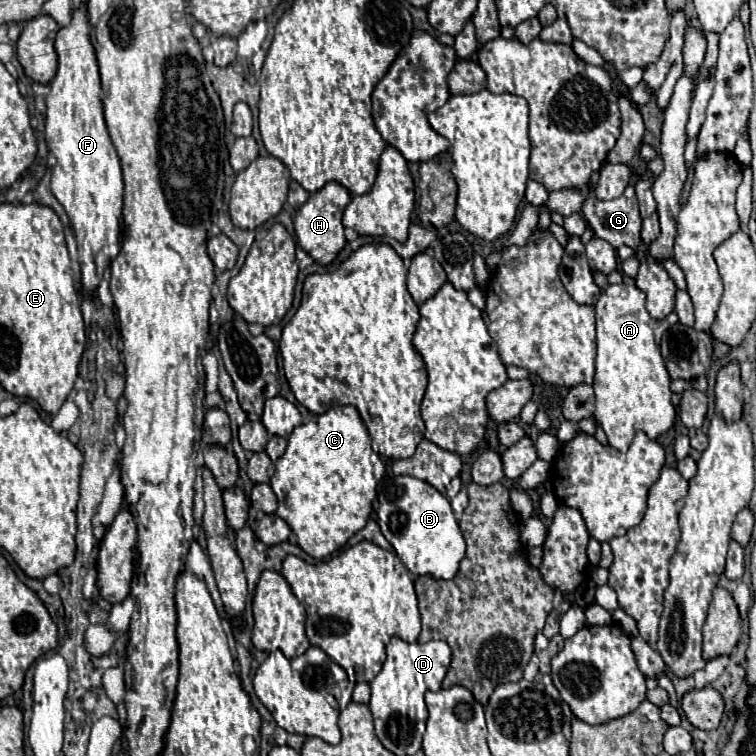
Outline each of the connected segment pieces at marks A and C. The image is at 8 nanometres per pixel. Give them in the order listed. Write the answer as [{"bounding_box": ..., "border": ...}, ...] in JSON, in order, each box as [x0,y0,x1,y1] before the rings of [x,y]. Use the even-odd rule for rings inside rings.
[{"bounding_box":[595,284,677,452],"border":[[[635,284],[609,286],[601,292],[595,304],[597,316],[597,358],[595,358],[595,418],[603,426],[607,440],[619,452],[627,452],[637,430],[643,430],[651,440],[665,434],[677,418],[675,406],[671,404],[671,376],[659,352],[661,336],[669,328],[667,320],[655,320],[645,308],[645,294]]]},{"bounding_box":[271,406,385,558],"border":[[[333,406],[321,416],[313,416],[309,422],[297,426],[289,436],[289,446],[285,454],[275,464],[275,474],[271,478],[271,488],[277,494],[279,508],[277,516],[283,518],[295,532],[299,546],[313,558],[327,558],[337,552],[347,540],[359,532],[369,514],[371,504],[377,496],[377,482],[383,478],[385,466],[381,458],[371,448],[369,432],[355,406]]]}]

